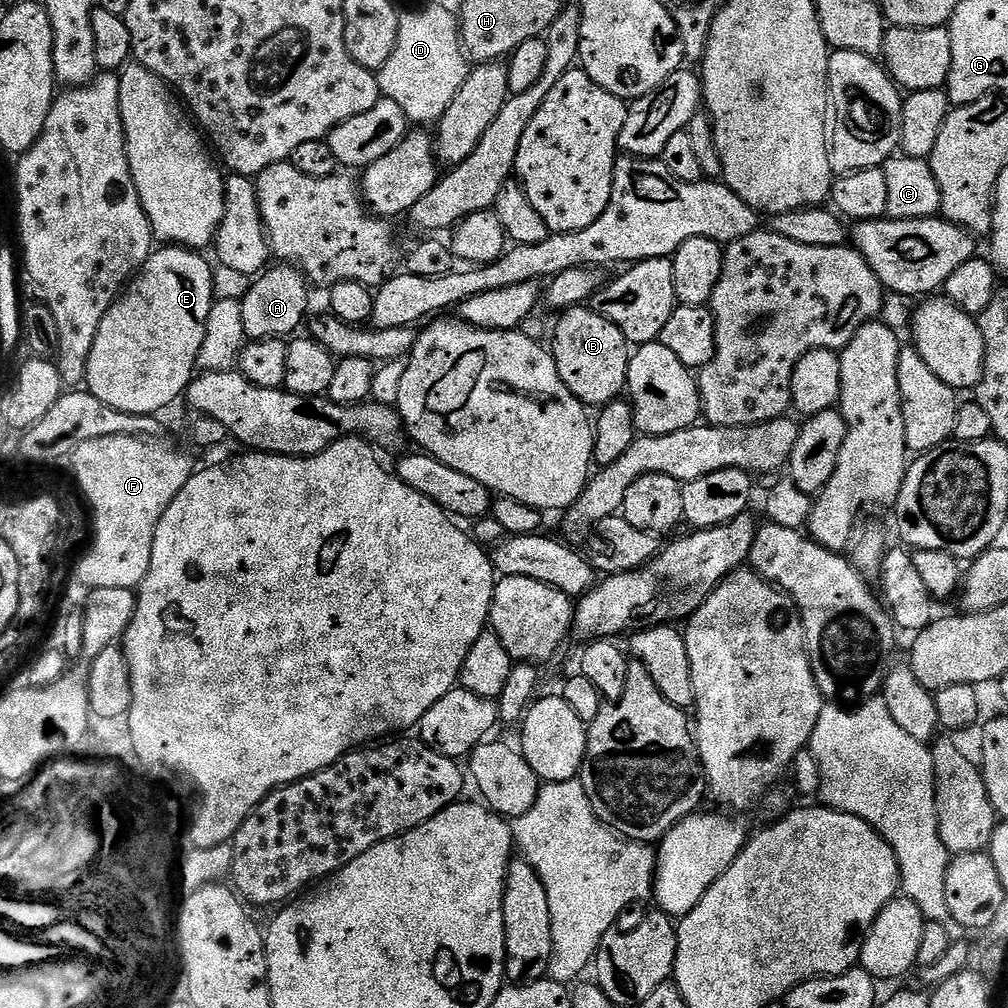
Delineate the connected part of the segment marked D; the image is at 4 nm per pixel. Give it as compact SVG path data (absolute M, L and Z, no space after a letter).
M420 8L417 12L404 12L398 22L398 42L394 46L394 54L386 58L386 62L378 69L380 95L385 100L394 102L406 114L413 125L435 125L446 114L450 102L454 102L454 94L462 90L462 82L466 82L470 71L470 61L460 43L460 22L455 11L448 8Z

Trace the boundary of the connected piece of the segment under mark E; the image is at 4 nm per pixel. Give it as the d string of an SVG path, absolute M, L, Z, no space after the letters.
M179 246L153 251L139 275L106 310L90 350L86 377L87 391L106 406L126 414L156 416L187 393L214 299L213 265L200 256L199 251Z

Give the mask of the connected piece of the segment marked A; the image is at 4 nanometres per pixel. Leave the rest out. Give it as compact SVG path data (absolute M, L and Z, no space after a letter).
M281 263L276 267L280 268L269 267L255 277L254 282L249 283L248 293L240 301L242 306L242 330L249 341L284 340L291 337L293 334L299 333L296 331L299 330L300 323L303 322L304 315L308 312L308 288L310 289L308 277L300 269L293 268L290 264Z

